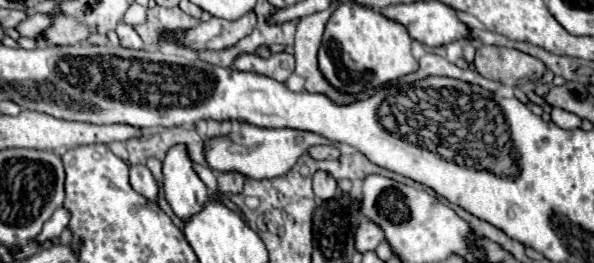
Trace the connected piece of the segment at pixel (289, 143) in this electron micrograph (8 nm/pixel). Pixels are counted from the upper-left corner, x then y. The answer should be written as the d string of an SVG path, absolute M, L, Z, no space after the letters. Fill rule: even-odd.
M238 122L234 124L234 130L230 132L230 136L226 138L212 138L206 142L206 162L212 170L224 172L224 170L234 170L234 172L242 172L244 176L250 178L276 178L286 174L296 160L306 154L306 150L310 146L316 144L332 144L332 146L340 146L336 142L330 142L328 138L314 134L314 132L304 132L304 130L292 130L292 128L258 128L246 122Z

